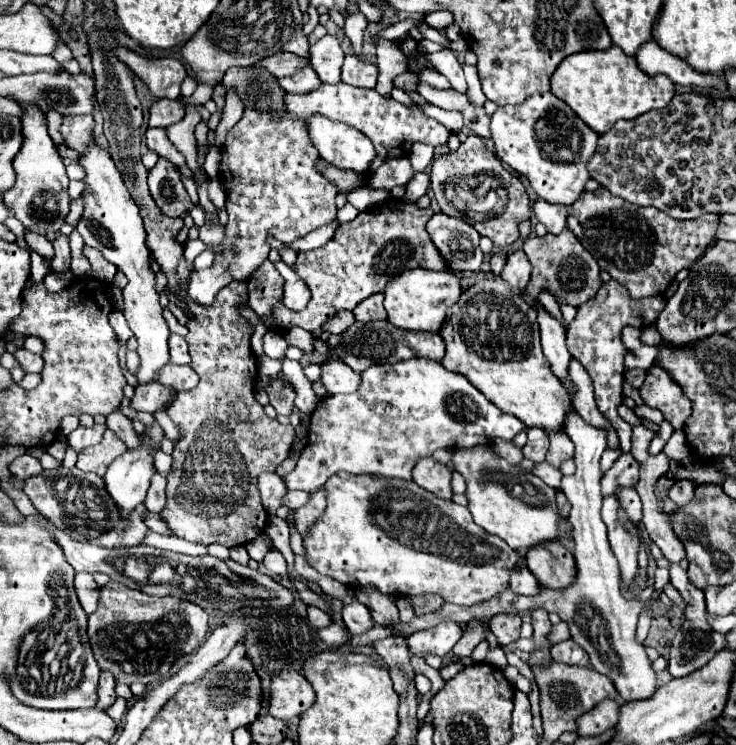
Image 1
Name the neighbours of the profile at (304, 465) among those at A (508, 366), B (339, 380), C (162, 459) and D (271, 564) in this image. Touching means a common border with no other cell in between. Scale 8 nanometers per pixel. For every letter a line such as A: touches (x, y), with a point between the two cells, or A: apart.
A: touches (483, 395)
B: touches (350, 392)
C: apart
D: apart

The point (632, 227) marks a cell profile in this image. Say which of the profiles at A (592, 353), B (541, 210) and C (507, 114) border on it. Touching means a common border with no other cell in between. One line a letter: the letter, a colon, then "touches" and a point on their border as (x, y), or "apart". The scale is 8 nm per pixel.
A: touches (631, 295)
B: touches (567, 216)
C: touches (577, 198)

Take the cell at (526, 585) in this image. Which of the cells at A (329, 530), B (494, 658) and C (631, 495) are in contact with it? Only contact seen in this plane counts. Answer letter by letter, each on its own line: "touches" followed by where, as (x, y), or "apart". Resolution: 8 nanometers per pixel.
A: touches (512, 571)
B: apart
C: apart

